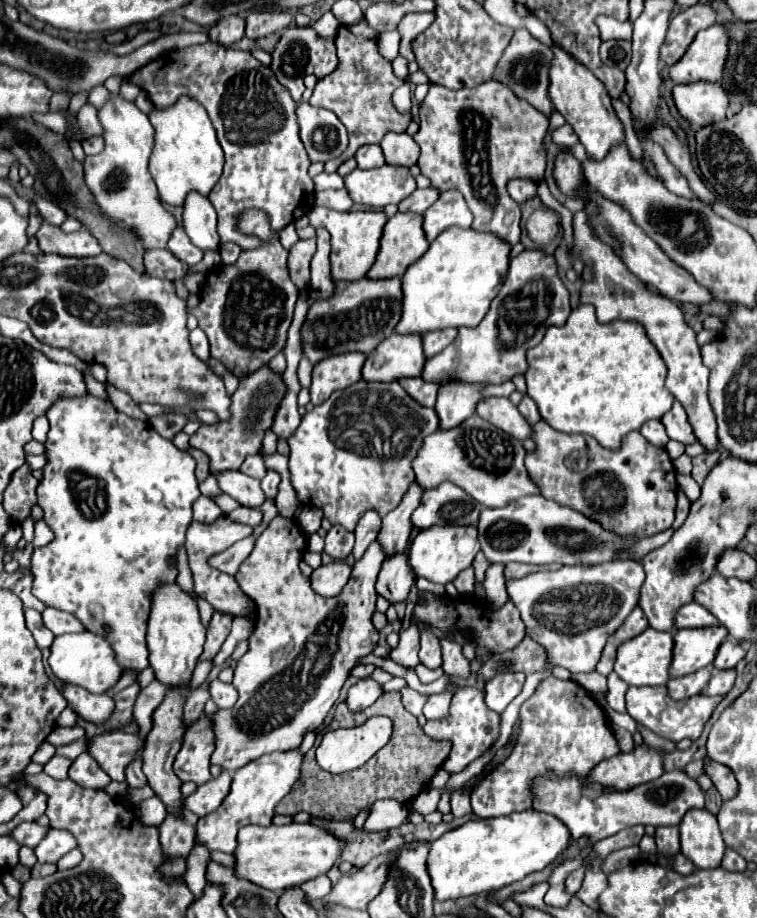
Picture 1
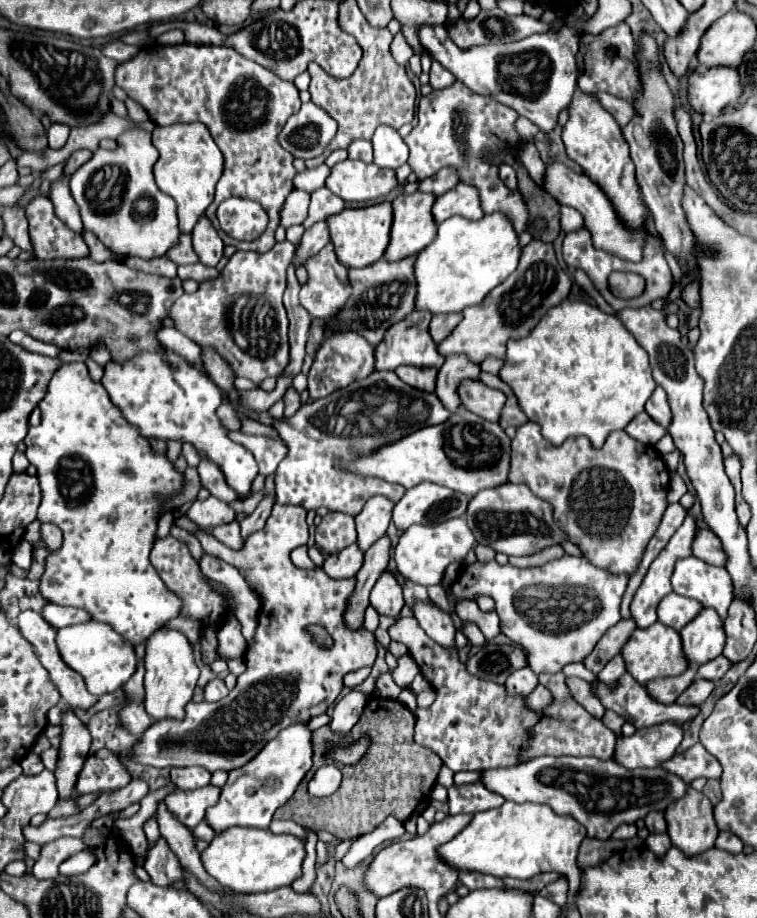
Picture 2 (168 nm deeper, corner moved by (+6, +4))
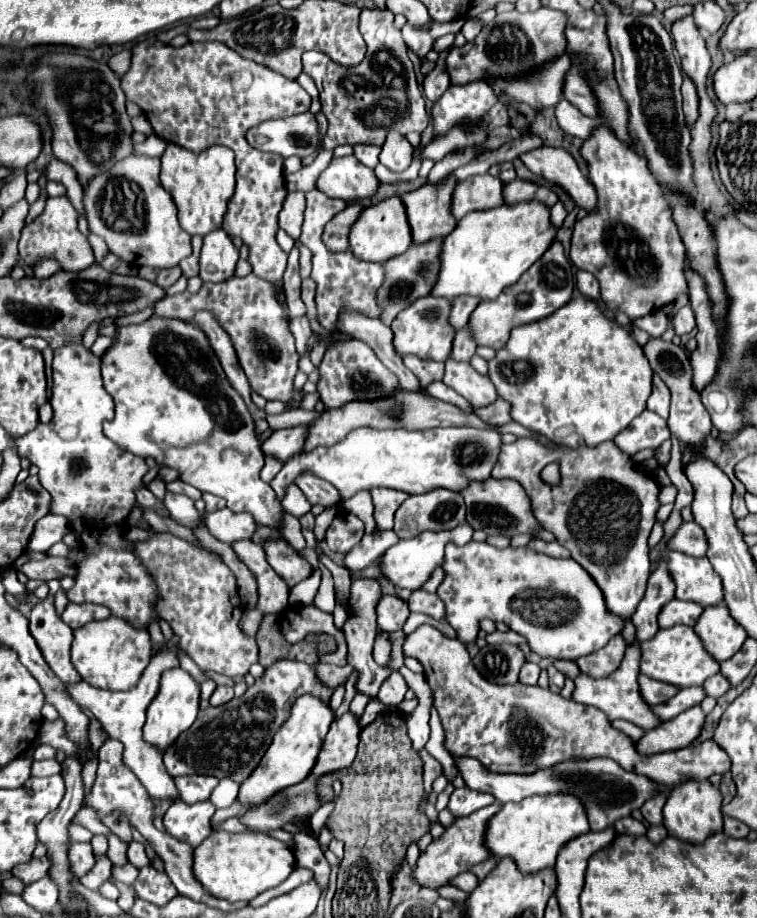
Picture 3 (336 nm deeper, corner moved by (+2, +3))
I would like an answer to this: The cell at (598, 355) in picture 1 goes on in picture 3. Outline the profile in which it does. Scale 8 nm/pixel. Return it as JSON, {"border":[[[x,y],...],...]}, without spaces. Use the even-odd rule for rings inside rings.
{"border":[[[574,297],[562,309],[546,319],[520,325],[512,331],[508,343],[488,361],[488,379],[496,387],[498,397],[508,401],[512,421],[548,437],[550,441],[576,449],[580,443],[596,447],[614,439],[646,409],[646,399],[652,393],[652,369],[642,347],[634,337],[608,319],[588,297]]]}

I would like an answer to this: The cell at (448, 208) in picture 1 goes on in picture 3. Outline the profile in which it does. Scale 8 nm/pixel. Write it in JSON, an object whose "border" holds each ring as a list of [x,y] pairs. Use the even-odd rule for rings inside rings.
{"border":[[[490,173],[474,175],[468,177],[466,181],[460,181],[452,201],[454,217],[462,219],[470,211],[482,211],[482,209],[492,209],[502,205],[504,203],[502,187],[504,183],[492,177]]]}

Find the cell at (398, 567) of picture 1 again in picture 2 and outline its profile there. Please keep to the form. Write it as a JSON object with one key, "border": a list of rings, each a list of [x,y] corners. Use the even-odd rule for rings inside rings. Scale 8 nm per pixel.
{"border":[[[384,570],[378,582],[374,584],[370,592],[370,604],[380,612],[380,614],[390,614],[398,616],[404,600],[402,600],[402,586],[398,584],[396,576],[390,570]]]}

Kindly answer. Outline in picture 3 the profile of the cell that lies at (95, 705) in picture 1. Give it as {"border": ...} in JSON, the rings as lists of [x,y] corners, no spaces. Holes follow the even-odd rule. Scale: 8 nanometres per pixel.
{"border":[[[50,597],[32,607],[30,633],[58,679],[62,679],[64,683],[76,683],[82,679],[78,677],[78,671],[70,661],[72,629],[60,619]]]}

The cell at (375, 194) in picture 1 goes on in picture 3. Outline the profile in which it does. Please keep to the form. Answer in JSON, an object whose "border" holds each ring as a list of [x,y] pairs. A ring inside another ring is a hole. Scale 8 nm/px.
{"border":[[[354,155],[334,157],[330,165],[316,179],[316,187],[332,199],[358,201],[376,193],[378,179],[372,169],[358,163]]]}

